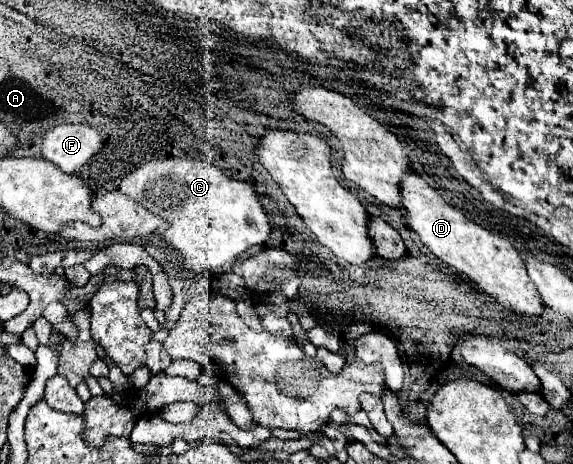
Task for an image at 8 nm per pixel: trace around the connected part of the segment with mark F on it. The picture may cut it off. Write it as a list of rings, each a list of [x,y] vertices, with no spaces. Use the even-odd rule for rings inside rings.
[[[59,124],[51,128],[43,138],[43,160],[53,162],[63,172],[77,172],[87,160],[91,160],[99,148],[103,146],[103,138],[99,130],[89,124]]]

